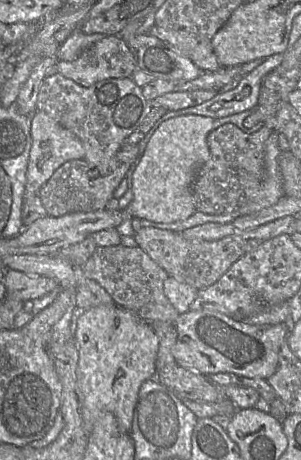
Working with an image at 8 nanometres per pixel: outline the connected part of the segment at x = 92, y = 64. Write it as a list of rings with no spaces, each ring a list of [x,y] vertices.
[[[104,36],[73,61],[59,61],[57,73],[82,87],[111,78],[129,78],[137,69],[134,52],[119,36]]]

